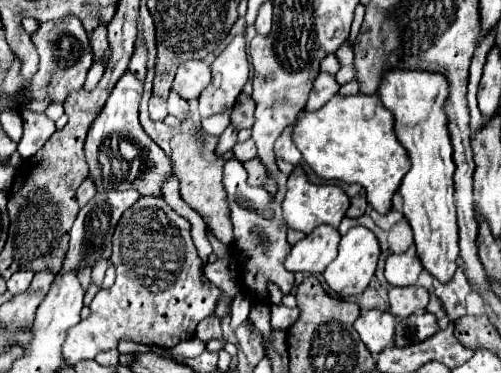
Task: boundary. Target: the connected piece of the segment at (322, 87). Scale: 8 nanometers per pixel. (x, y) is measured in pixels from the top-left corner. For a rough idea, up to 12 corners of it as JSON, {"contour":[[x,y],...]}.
{"contour":[[335,75],[315,79],[305,109],[315,111],[337,95],[341,85]]}

